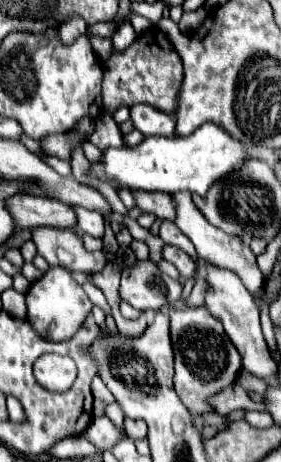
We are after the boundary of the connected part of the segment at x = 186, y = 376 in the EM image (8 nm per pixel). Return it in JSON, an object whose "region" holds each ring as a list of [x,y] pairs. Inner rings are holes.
{"region":[[[175,306],[169,308],[171,320],[171,342],[175,348],[175,390],[181,402],[193,414],[195,424],[201,424],[201,414],[211,412],[205,404],[207,396],[213,396],[221,388],[235,382],[237,372],[241,370],[241,356],[237,348],[225,336],[221,322],[217,322],[205,308],[183,308]]]}

